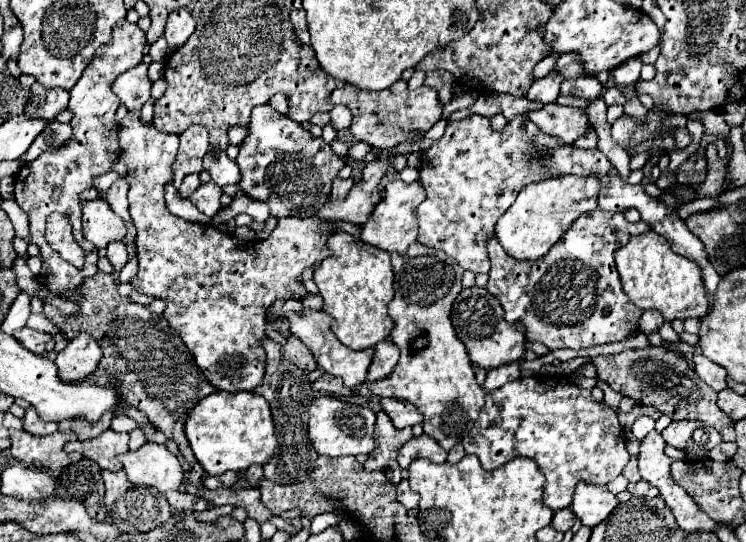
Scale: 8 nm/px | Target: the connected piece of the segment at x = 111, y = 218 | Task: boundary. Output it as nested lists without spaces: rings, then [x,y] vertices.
[[[103,198],[83,204],[83,234],[97,248],[105,248],[109,242],[125,238],[125,224]]]

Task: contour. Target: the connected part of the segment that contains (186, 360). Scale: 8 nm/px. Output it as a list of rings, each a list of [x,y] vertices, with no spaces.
[[[97,272],[95,276],[83,280],[77,290],[81,296],[79,300],[75,300],[79,306],[75,314],[63,316],[59,308],[49,302],[45,302],[43,314],[53,324],[57,324],[57,328],[65,330],[69,338],[73,338],[77,332],[89,332],[97,340],[103,350],[103,358],[97,370],[93,372],[93,378],[99,380],[99,384],[105,382],[105,374],[119,378],[123,382],[123,394],[127,396],[127,402],[145,412],[149,422],[157,430],[161,430],[169,440],[177,442],[179,450],[183,452],[183,458],[193,466],[189,470],[191,486],[201,486],[207,474],[189,448],[183,424],[191,408],[201,398],[215,392],[215,388],[197,368],[193,356],[189,354],[177,332],[169,328],[167,320],[163,320],[163,316],[151,314],[145,306],[133,304],[129,298],[121,298],[117,294],[117,282],[111,274]]]

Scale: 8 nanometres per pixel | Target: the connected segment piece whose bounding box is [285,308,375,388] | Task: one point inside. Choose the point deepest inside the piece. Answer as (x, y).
(313, 327)

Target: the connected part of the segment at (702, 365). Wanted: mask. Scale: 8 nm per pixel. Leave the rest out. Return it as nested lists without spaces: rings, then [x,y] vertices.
[[[699,344],[693,346],[693,358],[691,358],[691,360],[693,360],[693,364],[695,364],[697,376],[699,376],[705,384],[709,384],[715,392],[727,388],[727,384],[725,384],[725,376],[727,376],[725,368],[721,368],[721,366],[717,366],[715,362],[707,360],[707,358],[701,354]]]

